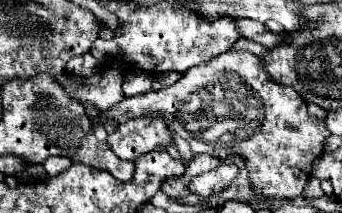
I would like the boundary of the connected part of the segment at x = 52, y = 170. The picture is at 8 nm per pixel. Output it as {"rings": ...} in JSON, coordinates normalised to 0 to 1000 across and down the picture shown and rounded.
{"rings":[[[149,732],[149,742],[137,742],[132,751],[132,798],[137,798],[137,817],[143,826],[167,826],[167,817],[178,817],[190,789],[202,789],[202,770],[208,770],[208,751],[196,751],[190,732]]]}

